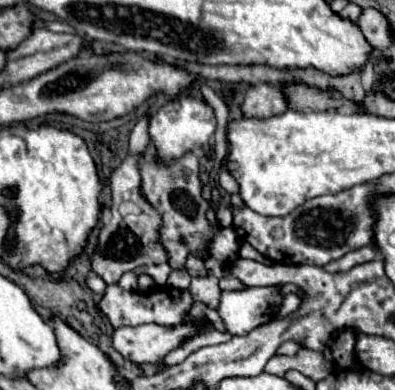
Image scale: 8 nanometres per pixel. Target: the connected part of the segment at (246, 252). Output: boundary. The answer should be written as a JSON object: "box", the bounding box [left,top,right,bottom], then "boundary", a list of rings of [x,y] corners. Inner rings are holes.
{"box":[239,243,271,265],"boundary":[[[243,243],[239,255],[241,255],[243,259],[253,259],[253,261],[259,261],[259,263],[263,263],[263,265],[271,265],[271,261],[269,261],[267,257],[263,257],[259,251],[251,249],[251,245],[247,245],[247,243]]]}

